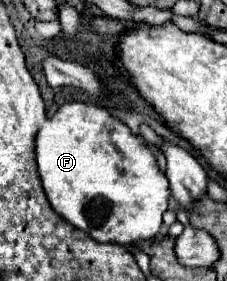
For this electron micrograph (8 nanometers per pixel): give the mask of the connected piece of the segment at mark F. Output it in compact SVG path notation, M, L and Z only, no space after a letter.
M84 102L60 106L56 114L38 130L36 162L46 198L54 212L74 228L88 232L88 236L94 240L134 244L138 240L152 240L158 234L162 226L162 214L168 210L168 180L158 170L150 148L142 144L126 124L108 114L106 108Z

